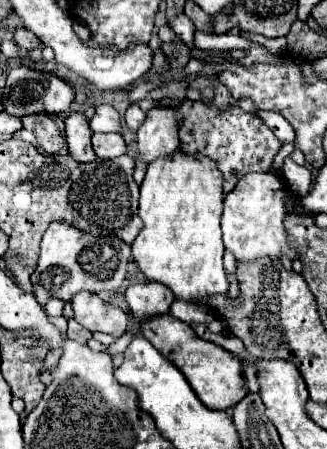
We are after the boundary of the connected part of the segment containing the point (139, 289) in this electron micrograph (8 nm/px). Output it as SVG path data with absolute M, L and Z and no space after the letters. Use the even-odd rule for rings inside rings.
M142 281L126 289L126 301L130 305L132 315L142 323L152 317L170 313L174 297L166 285L156 281Z

